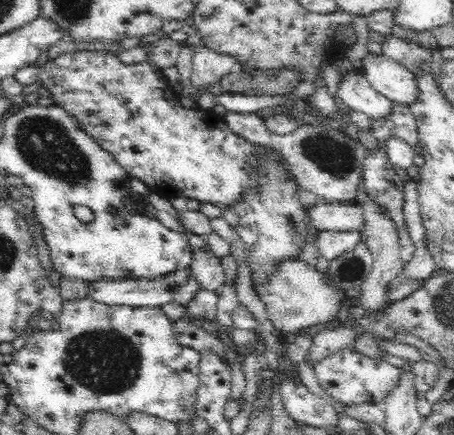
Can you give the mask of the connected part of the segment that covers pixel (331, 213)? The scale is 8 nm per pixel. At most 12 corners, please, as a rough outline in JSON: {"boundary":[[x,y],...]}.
{"boundary":[[315,204],[307,208],[320,232],[363,229],[359,204]]}

